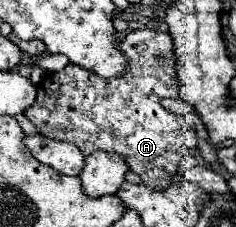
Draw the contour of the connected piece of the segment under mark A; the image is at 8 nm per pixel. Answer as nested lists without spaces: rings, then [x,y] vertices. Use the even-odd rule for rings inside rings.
[[[141,28],[141,30],[131,30],[121,40],[121,50],[125,58],[129,58],[129,66],[125,68],[125,74],[121,74],[121,78],[101,78],[89,70],[81,70],[81,66],[71,66],[71,64],[67,64],[59,72],[45,72],[41,82],[37,84],[37,100],[29,110],[25,110],[25,116],[37,126],[39,134],[51,140],[71,142],[85,156],[97,150],[117,152],[125,156],[129,168],[141,176],[145,186],[153,190],[165,190],[171,184],[173,176],[179,172],[179,162],[185,156],[197,152],[195,126],[187,118],[169,112],[161,106],[161,98],[165,96],[179,98],[179,90],[181,90],[177,82],[177,54],[173,54],[173,40],[169,38],[167,32]],[[157,52],[169,52],[169,58],[159,60]]]

